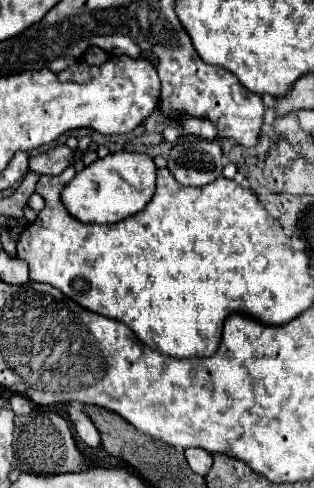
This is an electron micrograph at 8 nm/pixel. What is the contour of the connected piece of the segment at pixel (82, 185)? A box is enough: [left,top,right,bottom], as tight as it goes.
[63,152,157,224]

